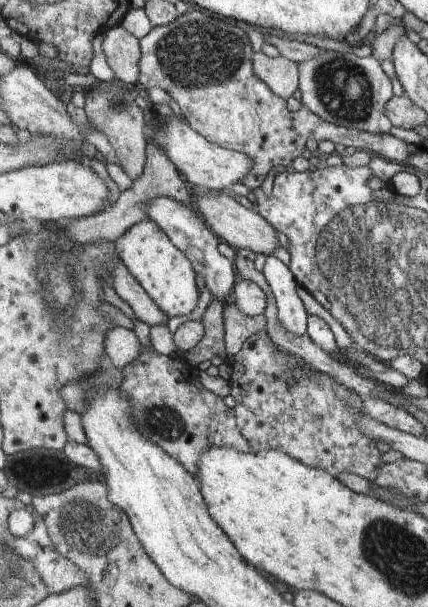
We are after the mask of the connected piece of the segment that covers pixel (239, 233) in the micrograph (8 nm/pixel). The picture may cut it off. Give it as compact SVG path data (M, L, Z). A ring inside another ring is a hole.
M203 190L202 196L193 193L193 200L196 211L204 218L208 227L216 233L216 236L221 238L229 251L246 249L255 254L267 256L273 255L277 246L280 246L277 232L275 232L273 226L259 213L241 206L231 196L227 196L220 191Z

